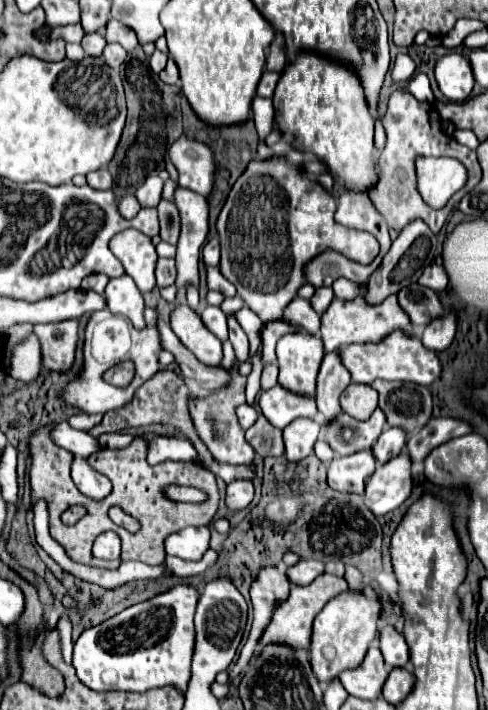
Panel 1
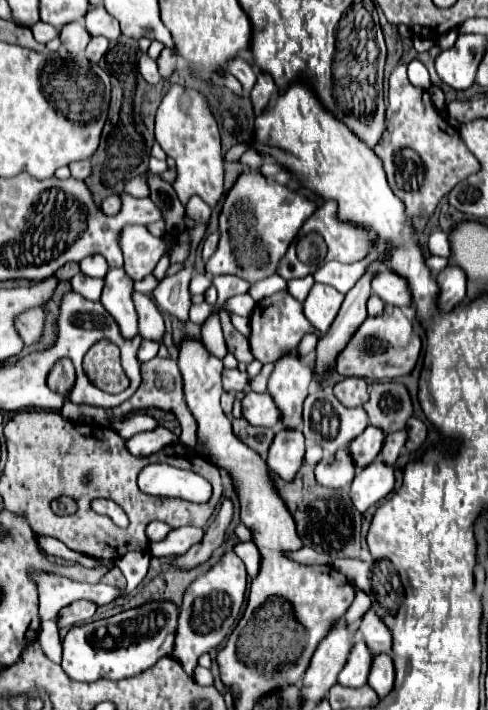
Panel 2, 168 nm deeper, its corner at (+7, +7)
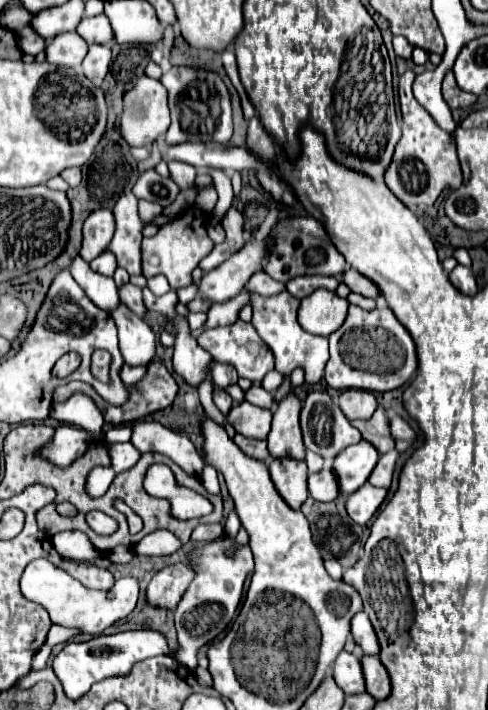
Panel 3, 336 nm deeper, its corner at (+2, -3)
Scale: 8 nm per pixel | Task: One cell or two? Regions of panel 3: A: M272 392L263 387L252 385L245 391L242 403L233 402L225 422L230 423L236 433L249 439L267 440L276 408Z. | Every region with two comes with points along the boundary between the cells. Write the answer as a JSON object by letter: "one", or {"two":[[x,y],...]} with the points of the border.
{"A":{"two":[[244,400],[258,406],[272,410]]}}

